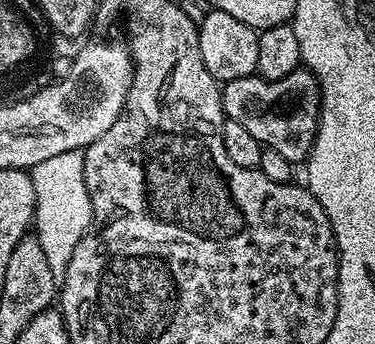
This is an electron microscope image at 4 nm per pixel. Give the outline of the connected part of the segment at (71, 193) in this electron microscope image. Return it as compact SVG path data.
M82 151L60 153L40 161L40 165L29 168L32 187L36 189L33 230L44 249L49 268L54 276L65 275L68 261L72 261L72 251L86 235L92 221L92 201L88 197L88 185L84 181L84 161Z

